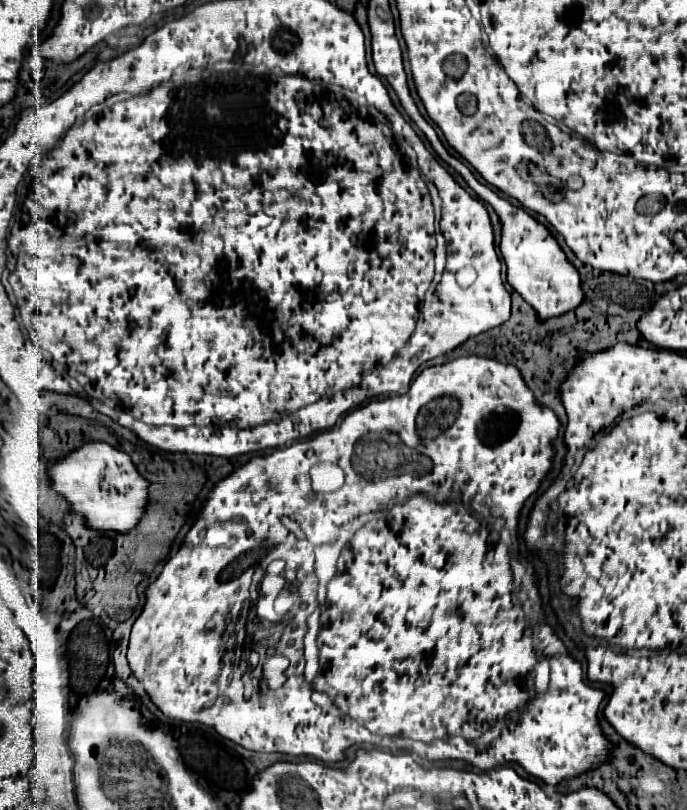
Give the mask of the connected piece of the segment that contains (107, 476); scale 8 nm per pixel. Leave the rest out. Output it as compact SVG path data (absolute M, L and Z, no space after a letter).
M85 440L73 452L59 456L55 464L59 464L55 466L55 492L71 504L91 530L127 534L145 516L151 482L139 474L131 456L117 446L101 440Z

